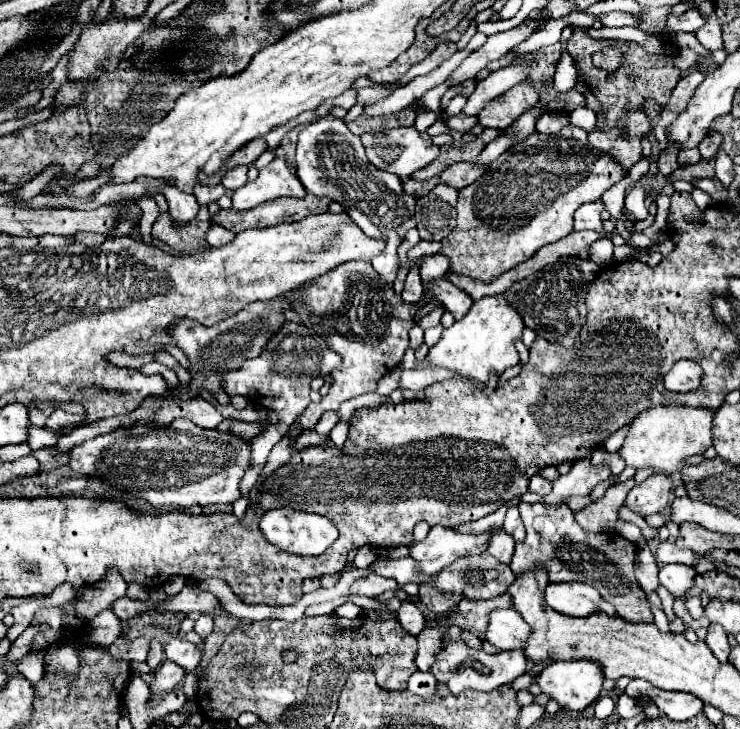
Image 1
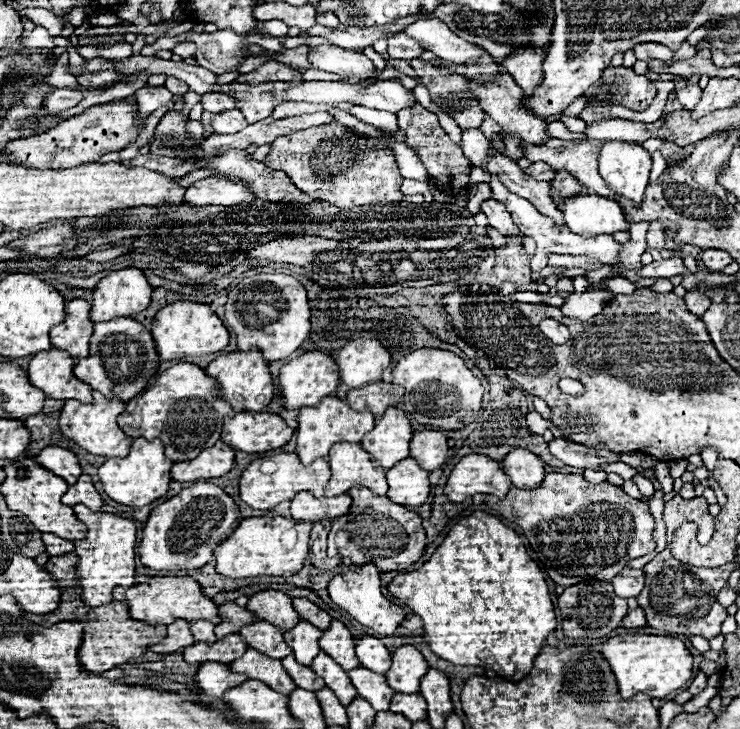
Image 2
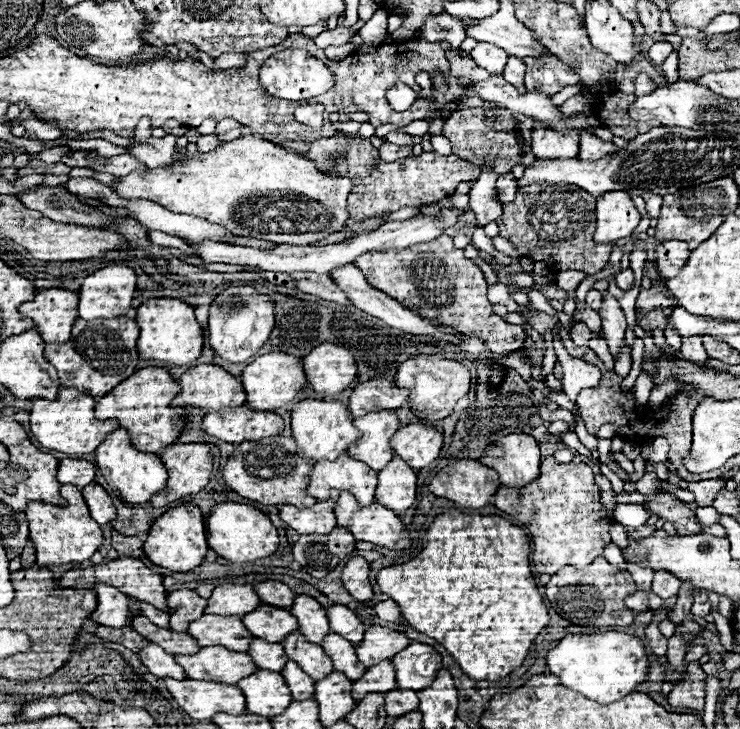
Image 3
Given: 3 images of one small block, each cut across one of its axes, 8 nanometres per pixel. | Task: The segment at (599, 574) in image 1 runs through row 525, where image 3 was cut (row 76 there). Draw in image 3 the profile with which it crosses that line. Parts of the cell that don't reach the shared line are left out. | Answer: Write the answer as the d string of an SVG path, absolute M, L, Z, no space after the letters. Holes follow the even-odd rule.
M548 54L548 58L526 58L526 74L524 84L528 90L544 90L548 94L560 92L564 86L574 86L580 78L570 66L564 66L556 56Z

